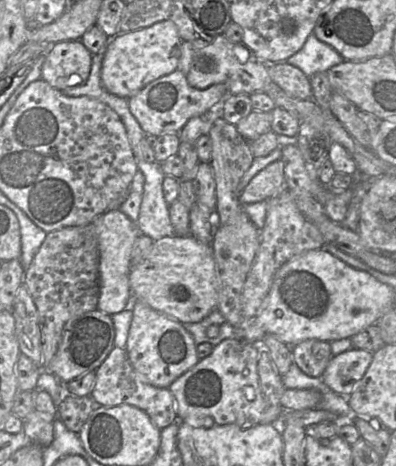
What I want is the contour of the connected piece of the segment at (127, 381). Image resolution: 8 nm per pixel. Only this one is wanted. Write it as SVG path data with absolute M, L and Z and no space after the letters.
M114 347L104 362L95 370L95 384L91 398L97 405L104 407L114 407L121 404L135 406L147 413L151 422L160 430L179 421L174 396L169 388L155 387L142 381L123 348Z

